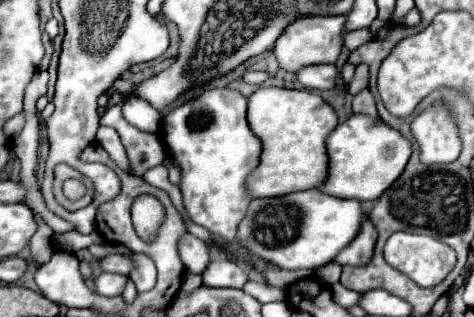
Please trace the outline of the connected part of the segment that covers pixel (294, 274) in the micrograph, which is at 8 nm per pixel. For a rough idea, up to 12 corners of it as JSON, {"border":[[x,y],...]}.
{"border":[[263,260],[267,282],[285,288],[295,280],[315,276],[313,270],[285,270]]}

